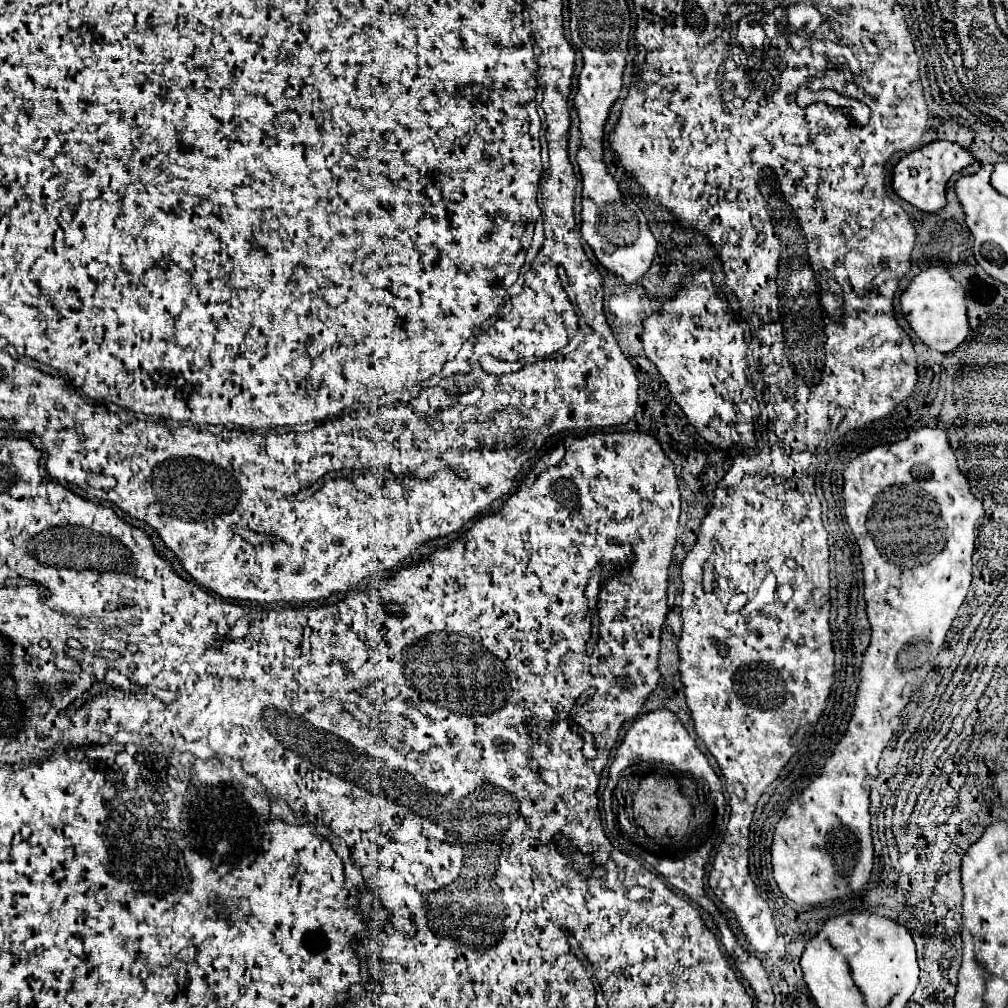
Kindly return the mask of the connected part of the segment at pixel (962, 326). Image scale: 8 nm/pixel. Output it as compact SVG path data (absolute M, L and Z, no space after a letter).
M931 266L917 274L909 288L901 296L901 310L915 334L931 348L943 354L955 352L957 346L969 334L969 318L967 318L967 304L965 304L965 290L963 284L953 280L945 266Z

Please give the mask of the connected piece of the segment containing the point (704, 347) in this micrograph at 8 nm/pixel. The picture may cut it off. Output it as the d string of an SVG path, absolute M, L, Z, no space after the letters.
M709 272L687 276L683 286L669 304L643 322L645 354L663 374L683 414L707 442L717 448L735 444L755 448L751 408L755 390L745 376L747 342L743 330L713 286Z

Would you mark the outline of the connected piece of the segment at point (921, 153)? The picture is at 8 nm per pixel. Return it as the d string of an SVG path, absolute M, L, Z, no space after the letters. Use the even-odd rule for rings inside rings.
M937 140L937 142L931 142L911 154L907 154L905 158L901 158L901 162L893 170L893 184L891 186L897 192L897 196L901 196L905 202L913 204L915 208L919 208L923 212L939 212L947 204L945 202L947 200L945 186L947 186L949 178L973 162L975 162L975 158L969 150L961 148L955 142ZM911 168L917 170L917 176L909 176Z

